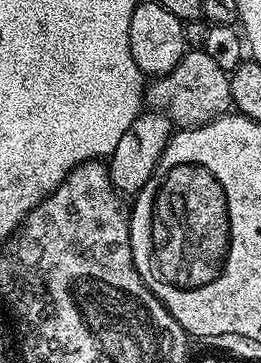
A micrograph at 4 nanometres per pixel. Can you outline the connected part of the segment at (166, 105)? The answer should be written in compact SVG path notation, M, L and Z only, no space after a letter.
M202 50L185 51L184 57L165 76L153 79L146 88L146 104L149 109L163 112L177 129L197 128L229 115L232 108L229 73L222 70Z

